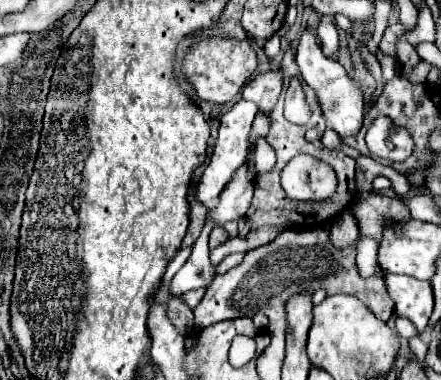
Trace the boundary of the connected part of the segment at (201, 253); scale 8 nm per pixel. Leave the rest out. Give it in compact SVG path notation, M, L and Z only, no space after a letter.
M206 225L206 231L202 231L200 237L196 239L196 243L192 247L192 255L188 257L186 265L176 273L176 277L168 285L170 295L178 297L190 289L206 287L210 283L210 279L214 277L216 271L208 259L208 235L210 235L210 231L212 231L212 227Z

